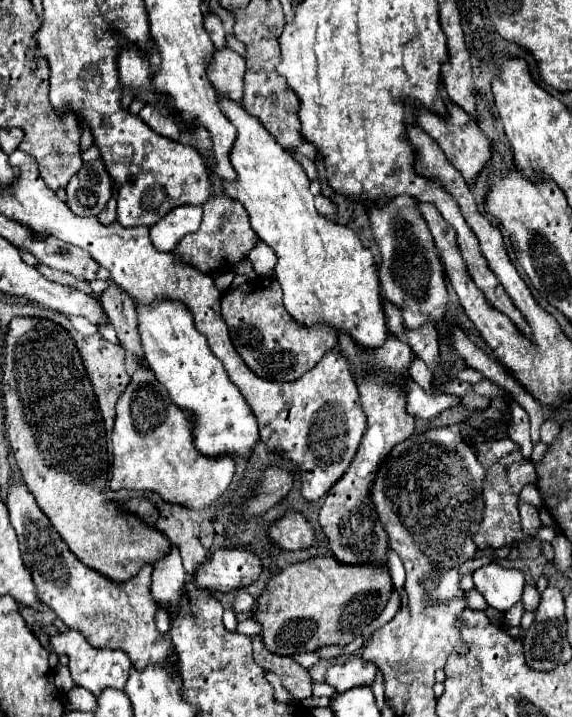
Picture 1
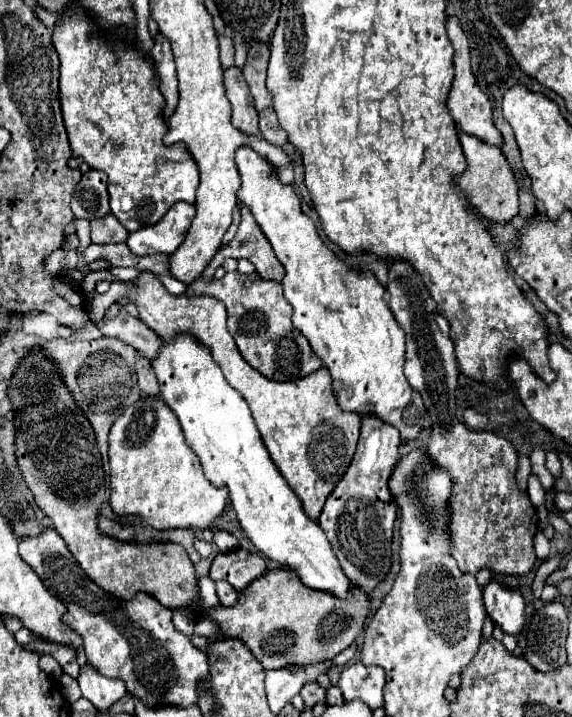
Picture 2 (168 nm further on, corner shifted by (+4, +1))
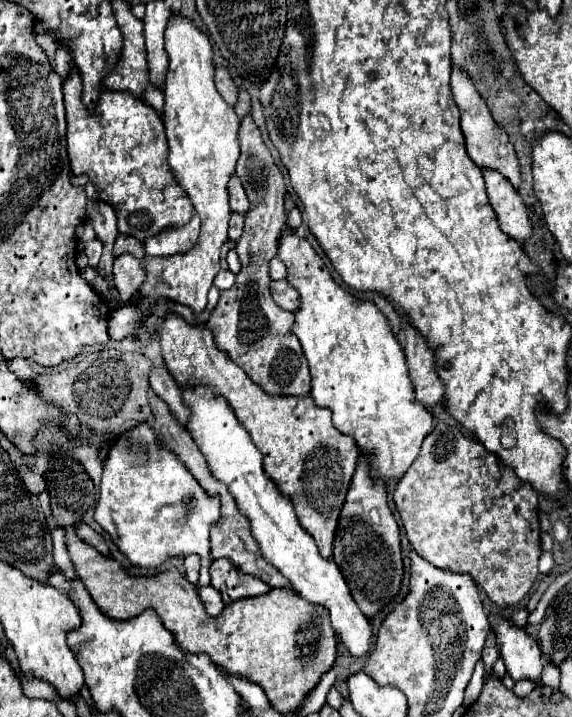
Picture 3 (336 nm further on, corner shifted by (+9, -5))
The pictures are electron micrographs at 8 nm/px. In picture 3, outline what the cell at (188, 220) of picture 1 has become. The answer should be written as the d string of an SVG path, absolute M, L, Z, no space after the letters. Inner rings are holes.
M194 214L192 220L184 226L166 228L158 232L158 236L150 236L144 240L146 256L172 256L178 252L186 252L194 246L200 232L200 218Z

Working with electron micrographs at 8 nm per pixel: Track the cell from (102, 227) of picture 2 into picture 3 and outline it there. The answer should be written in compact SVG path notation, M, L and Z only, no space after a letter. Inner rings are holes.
M90 240L90 242L78 242L78 248L88 256L88 264L92 266L92 268L96 268L98 266L98 260L100 260L100 256L102 256L102 250L104 250L104 244L102 244L102 240Z

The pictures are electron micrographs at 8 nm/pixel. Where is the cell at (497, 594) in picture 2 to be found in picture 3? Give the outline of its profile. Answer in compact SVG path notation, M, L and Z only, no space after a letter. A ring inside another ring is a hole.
M490 614L490 628L496 634L496 646L504 658L506 670L514 680L540 680L542 652L538 642L520 626L512 624L500 614Z

